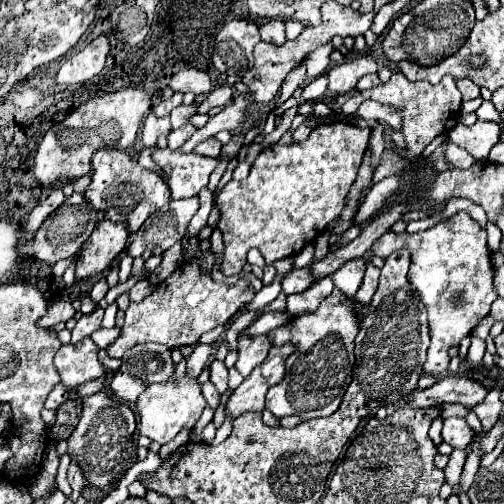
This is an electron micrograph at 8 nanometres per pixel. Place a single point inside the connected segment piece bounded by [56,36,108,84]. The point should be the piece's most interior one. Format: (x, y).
(81, 66)

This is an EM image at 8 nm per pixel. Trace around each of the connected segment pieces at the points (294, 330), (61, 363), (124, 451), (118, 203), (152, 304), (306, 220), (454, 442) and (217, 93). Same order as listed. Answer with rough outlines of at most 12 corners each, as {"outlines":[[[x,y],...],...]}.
{"outlines":[[[338,288],[268,332],[294,344],[266,408],[330,416],[352,382],[360,320]],[[92,338],[60,346],[54,366],[66,388],[100,378]],[[112,392],[86,396],[68,454],[96,490],[138,462],[136,416]],[[126,152],[92,158],[86,198],[136,232],[170,202],[158,174]],[[180,264],[130,304],[112,358],[198,344],[254,296]],[[316,126],[216,196],[220,272],[296,256],[334,222],[370,128]],[[446,418],[442,440],[466,448],[474,430],[464,418]],[[230,86],[214,88],[198,106],[200,114],[208,114],[216,106],[232,100]]]}

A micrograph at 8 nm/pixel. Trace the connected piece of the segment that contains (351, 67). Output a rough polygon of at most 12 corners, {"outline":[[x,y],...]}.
{"outline":[[368,56],[346,60],[328,72],[328,90],[346,94],[364,74],[378,70]]}

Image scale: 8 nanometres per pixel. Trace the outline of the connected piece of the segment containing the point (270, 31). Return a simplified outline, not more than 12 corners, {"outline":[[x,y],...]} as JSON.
{"outline":[[282,20],[260,26],[264,42],[284,44],[286,30]]}

